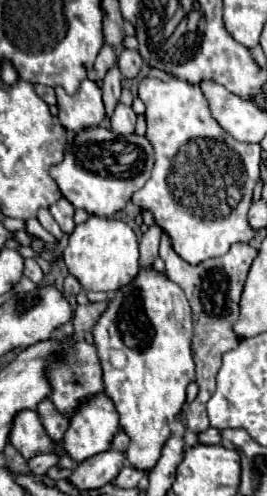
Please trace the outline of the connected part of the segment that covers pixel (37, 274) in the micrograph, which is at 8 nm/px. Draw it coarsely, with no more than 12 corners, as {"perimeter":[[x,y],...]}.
{"perimeter":[[35,258],[25,260],[27,278],[35,284],[43,282],[43,270],[35,262]]}

